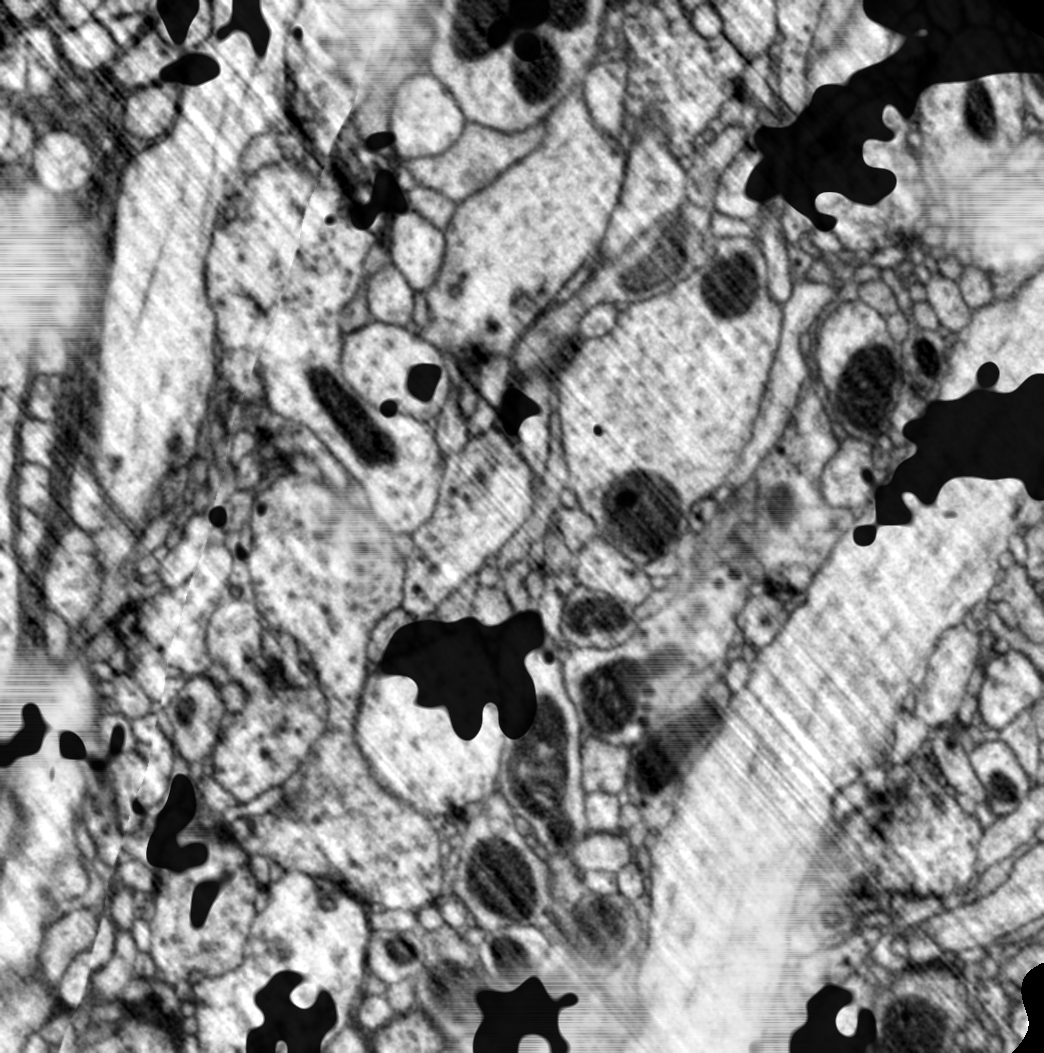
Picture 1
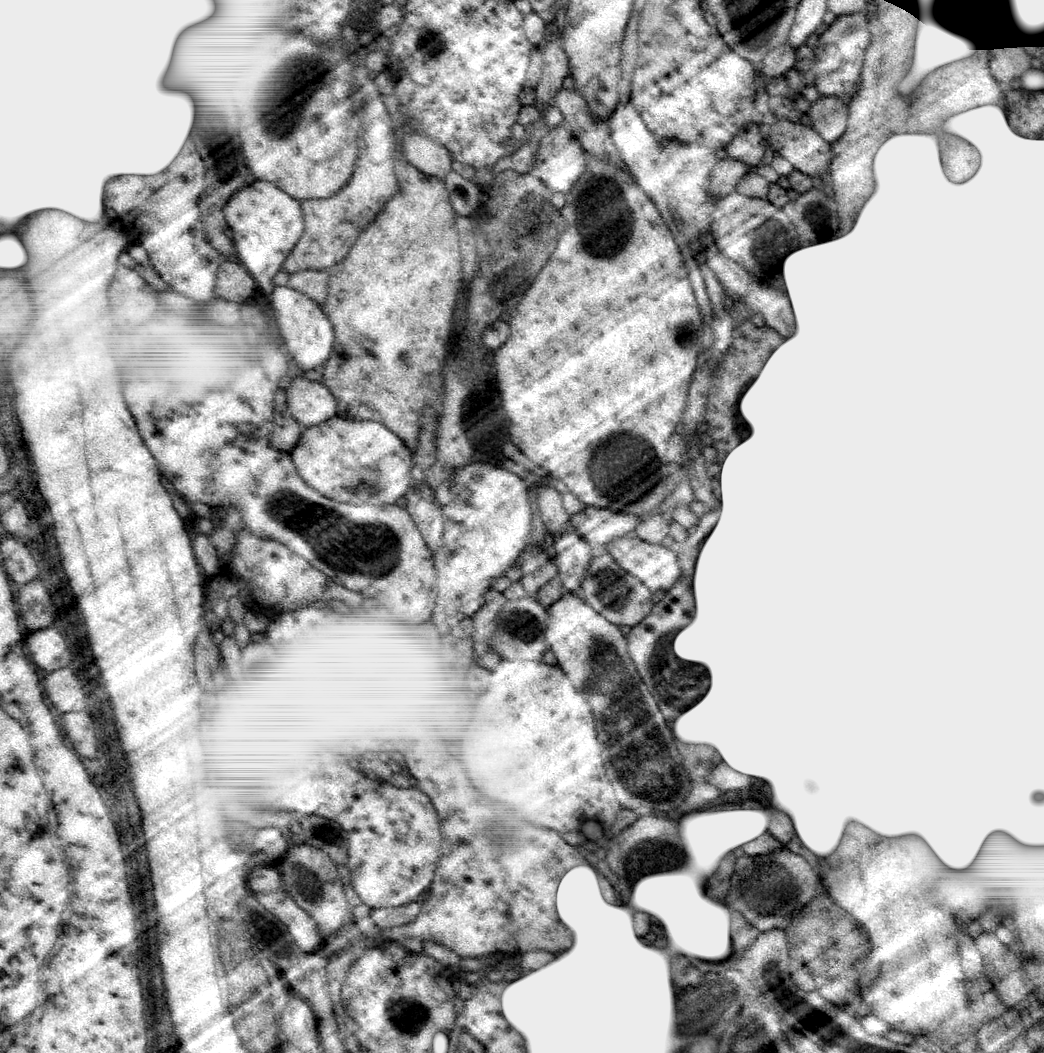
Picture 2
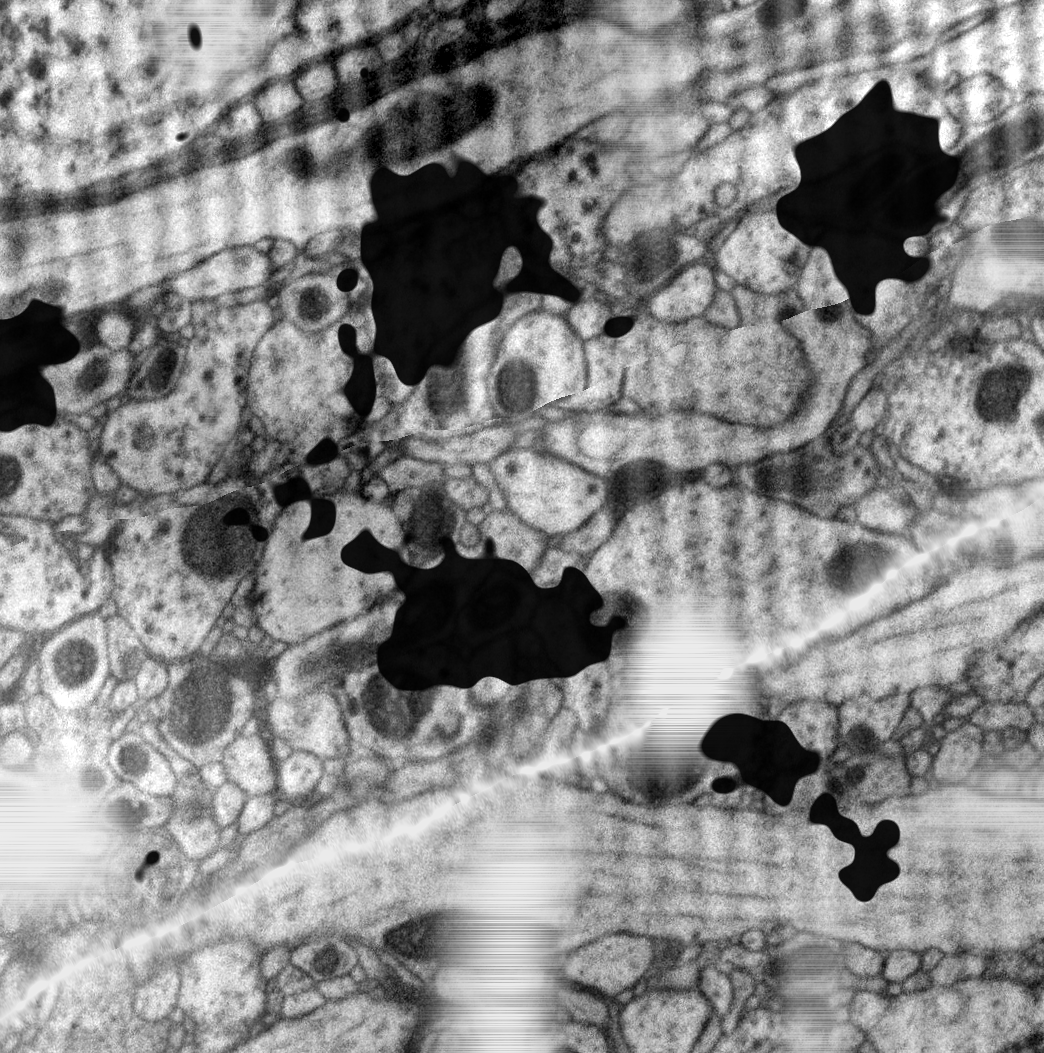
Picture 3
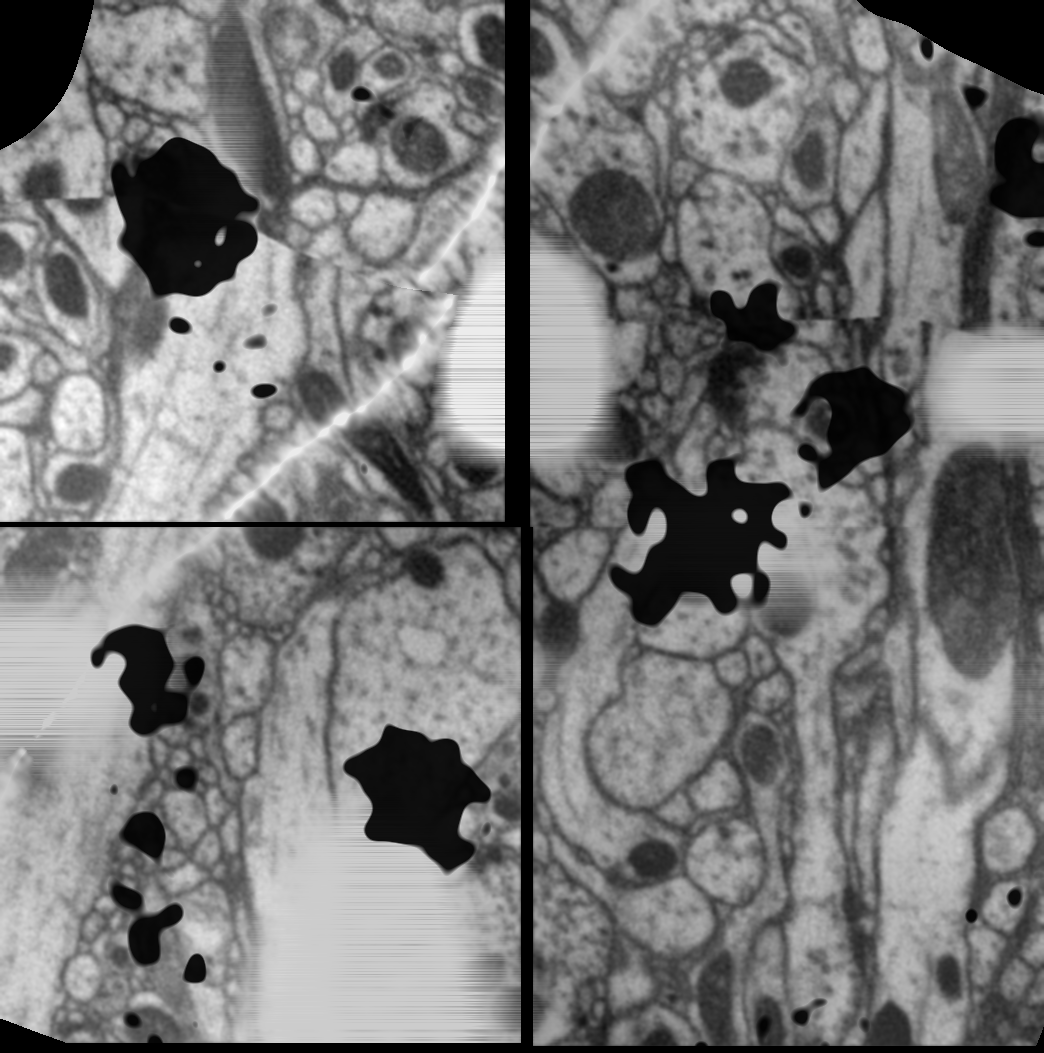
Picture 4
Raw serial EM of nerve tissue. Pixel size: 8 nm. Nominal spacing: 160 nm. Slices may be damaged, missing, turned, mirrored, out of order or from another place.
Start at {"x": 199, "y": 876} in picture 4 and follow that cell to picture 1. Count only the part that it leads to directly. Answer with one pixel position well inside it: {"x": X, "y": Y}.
{"x": 1023, "y": 159}

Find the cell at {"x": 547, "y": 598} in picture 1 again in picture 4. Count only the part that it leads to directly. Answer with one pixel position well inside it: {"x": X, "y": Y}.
{"x": 500, "y": 543}

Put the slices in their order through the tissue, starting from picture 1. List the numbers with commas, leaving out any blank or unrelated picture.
1, 2, 3, 4

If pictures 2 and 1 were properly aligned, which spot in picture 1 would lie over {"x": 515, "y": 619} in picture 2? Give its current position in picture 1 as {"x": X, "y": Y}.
{"x": 481, "y": 589}

